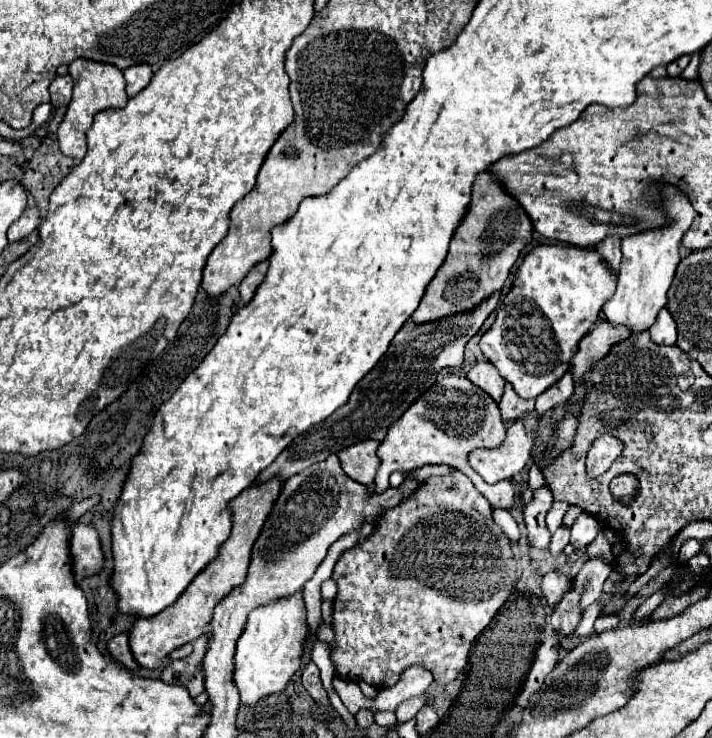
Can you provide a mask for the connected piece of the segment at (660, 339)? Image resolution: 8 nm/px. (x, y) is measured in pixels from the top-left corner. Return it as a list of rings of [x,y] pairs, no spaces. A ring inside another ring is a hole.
[[[663,308],[663,312],[659,312],[657,322],[655,322],[655,326],[649,332],[651,332],[651,340],[655,344],[667,344],[667,346],[673,346],[675,344],[675,340],[677,340],[675,320],[667,312],[667,308]]]

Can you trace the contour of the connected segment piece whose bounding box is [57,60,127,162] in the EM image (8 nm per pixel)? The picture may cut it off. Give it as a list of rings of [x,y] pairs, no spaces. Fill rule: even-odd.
[[[73,60],[69,64],[69,74],[73,78],[73,98],[67,106],[67,114],[63,122],[59,124],[57,136],[59,136],[61,152],[73,158],[75,162],[81,162],[87,152],[85,132],[91,128],[95,114],[107,108],[123,108],[123,104],[127,104],[125,78],[123,72],[119,72],[119,68],[115,68],[113,64],[95,64],[91,60]]]

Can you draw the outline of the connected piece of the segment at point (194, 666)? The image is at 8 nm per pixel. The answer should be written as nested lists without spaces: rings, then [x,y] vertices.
[[[201,634],[193,640],[193,652],[183,660],[173,660],[161,672],[161,680],[167,684],[185,684],[189,694],[197,698],[205,692],[205,678],[203,678],[203,656],[209,646],[209,636]]]

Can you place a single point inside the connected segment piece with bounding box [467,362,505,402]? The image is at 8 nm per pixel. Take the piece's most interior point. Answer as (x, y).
(483, 374)

